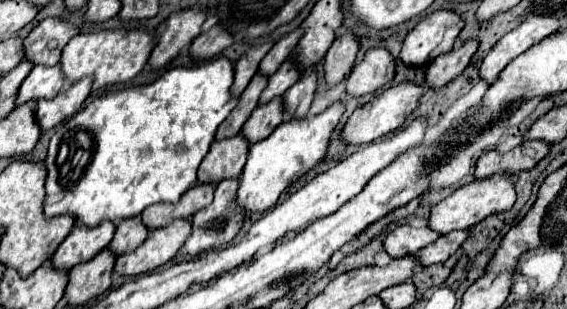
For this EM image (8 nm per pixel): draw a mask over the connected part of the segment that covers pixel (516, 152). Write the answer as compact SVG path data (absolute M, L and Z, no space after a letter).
M530 140L522 142L520 146L512 148L506 154L498 154L496 150L484 152L476 162L474 178L484 180L494 174L520 174L532 170L548 154L548 150L550 150L548 144L540 140Z

